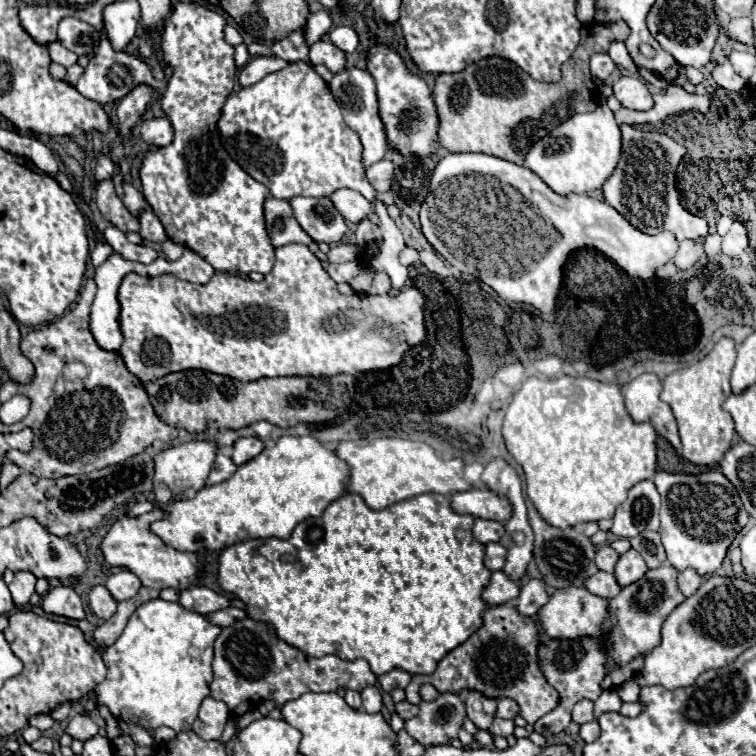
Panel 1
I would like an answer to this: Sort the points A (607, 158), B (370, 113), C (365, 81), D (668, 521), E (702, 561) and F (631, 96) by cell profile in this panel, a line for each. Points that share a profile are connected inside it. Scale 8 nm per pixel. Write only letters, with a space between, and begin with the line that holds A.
A
B C
D E
F

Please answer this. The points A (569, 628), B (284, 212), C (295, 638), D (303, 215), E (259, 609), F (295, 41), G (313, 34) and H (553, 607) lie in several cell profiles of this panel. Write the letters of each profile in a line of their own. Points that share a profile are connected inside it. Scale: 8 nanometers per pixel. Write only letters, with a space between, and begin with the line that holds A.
A H
B
C E
D
F
G

